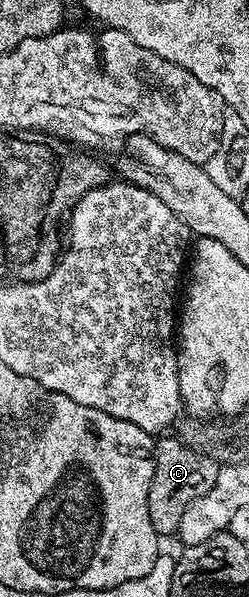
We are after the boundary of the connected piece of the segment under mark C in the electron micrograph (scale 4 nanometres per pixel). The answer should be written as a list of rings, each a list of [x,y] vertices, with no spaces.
[[[181,438],[157,440],[154,449],[154,476],[148,489],[148,517],[152,517],[152,525],[159,536],[173,536],[180,525],[180,519],[187,507],[196,496],[203,494],[212,485],[216,485],[219,462],[210,456],[190,447]]]

